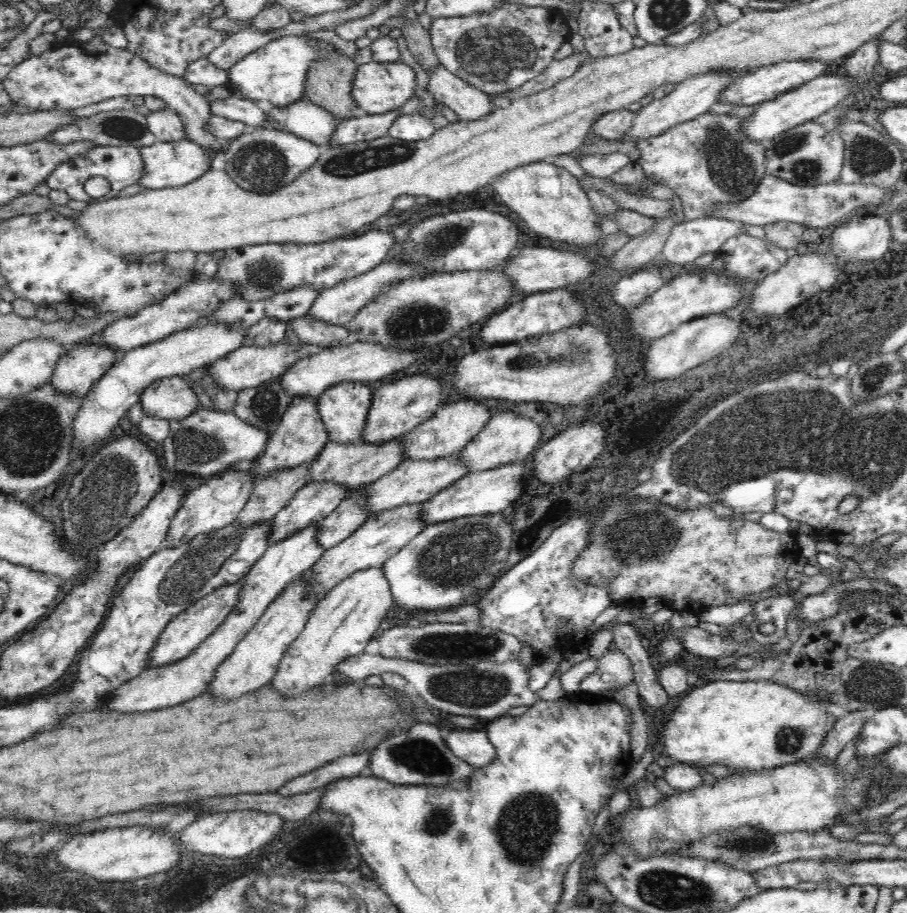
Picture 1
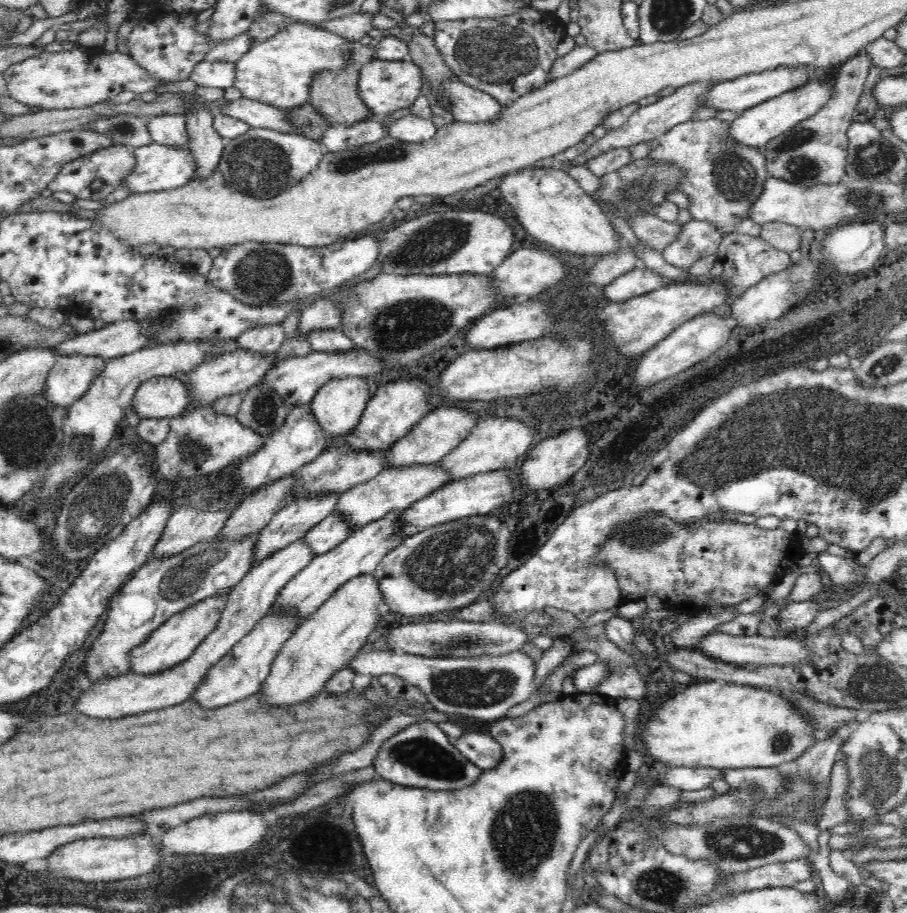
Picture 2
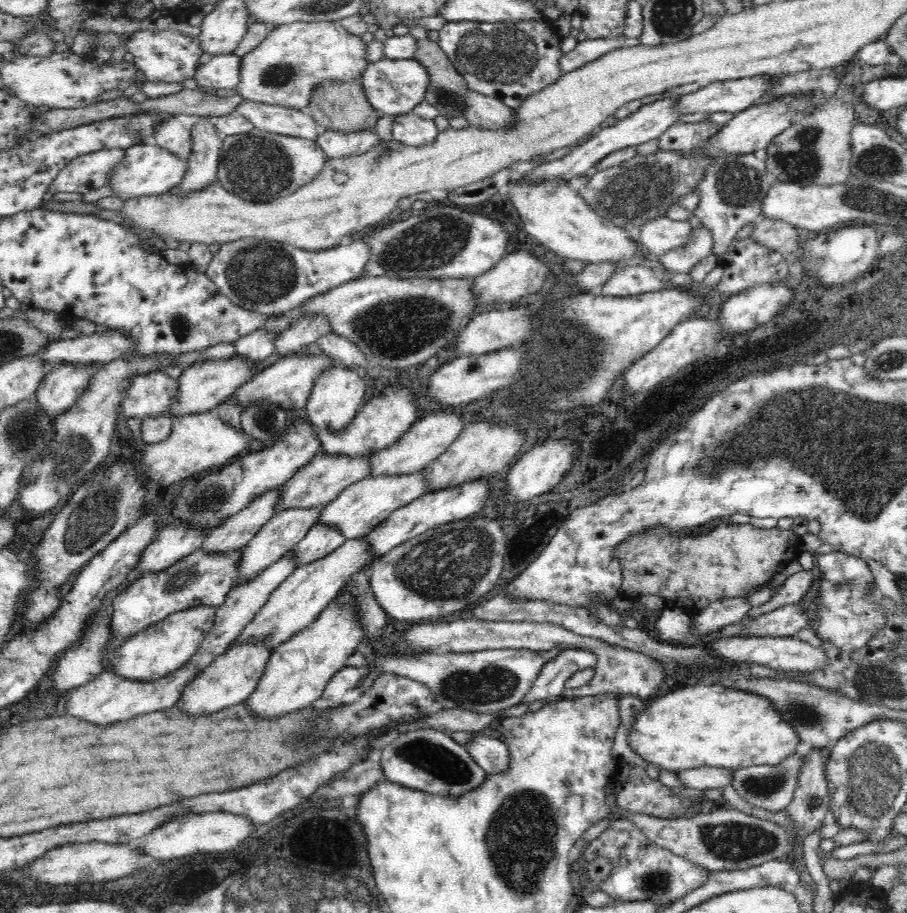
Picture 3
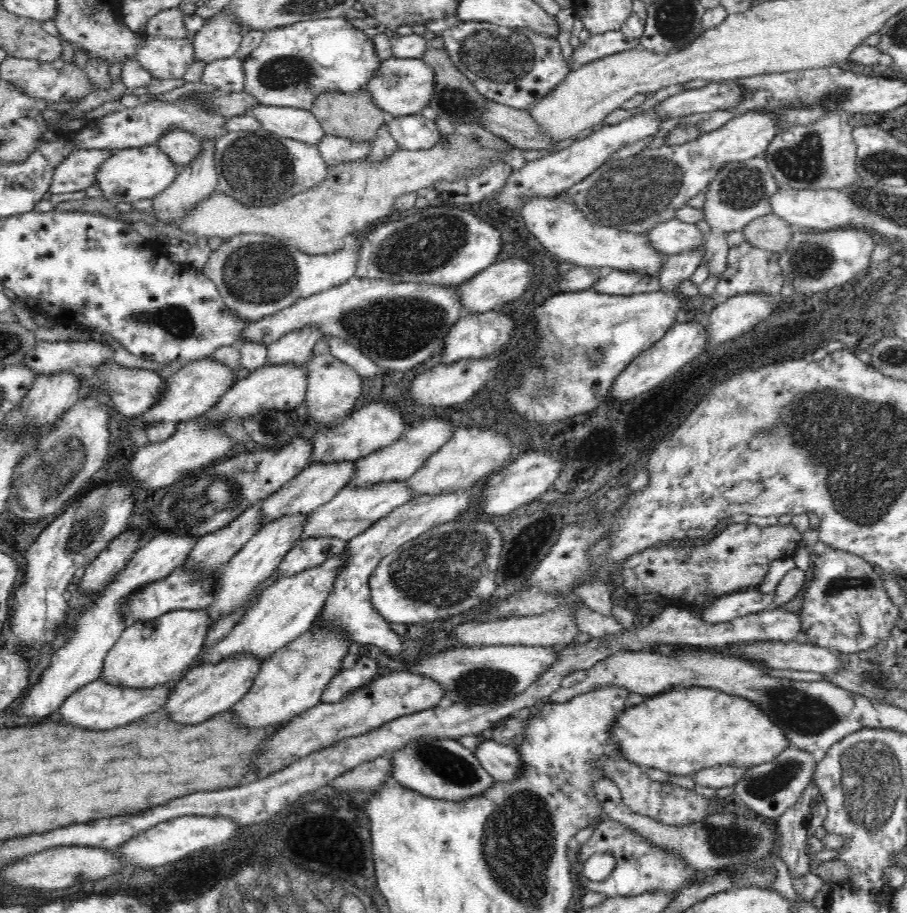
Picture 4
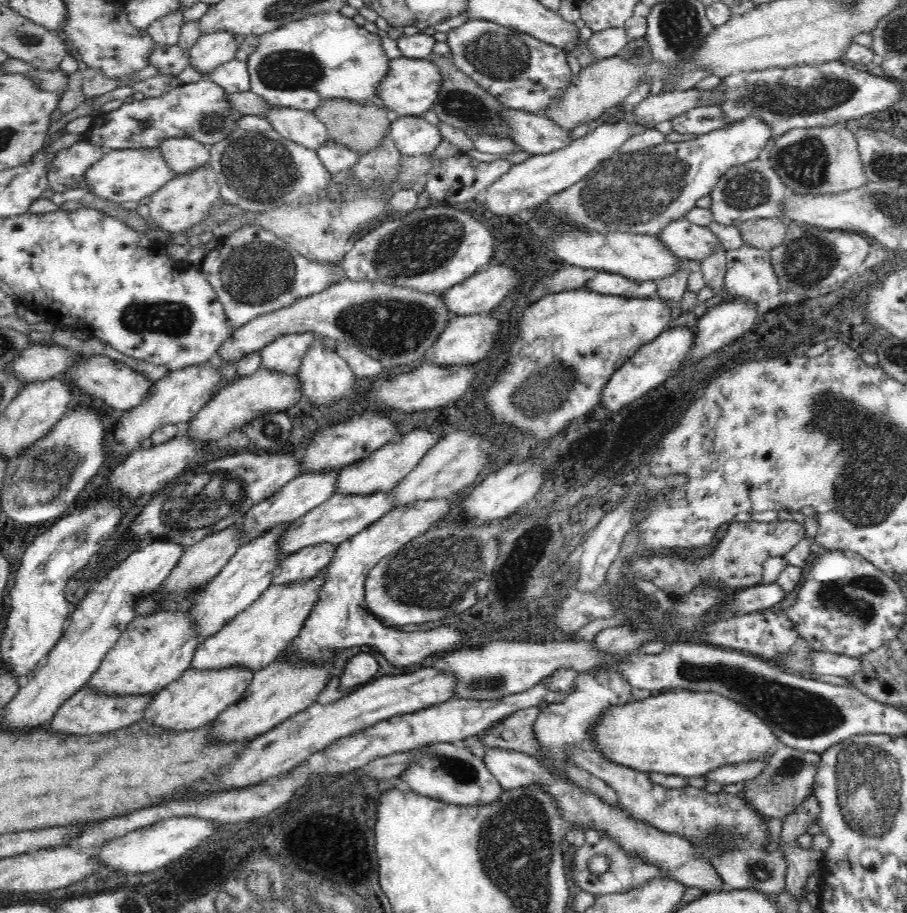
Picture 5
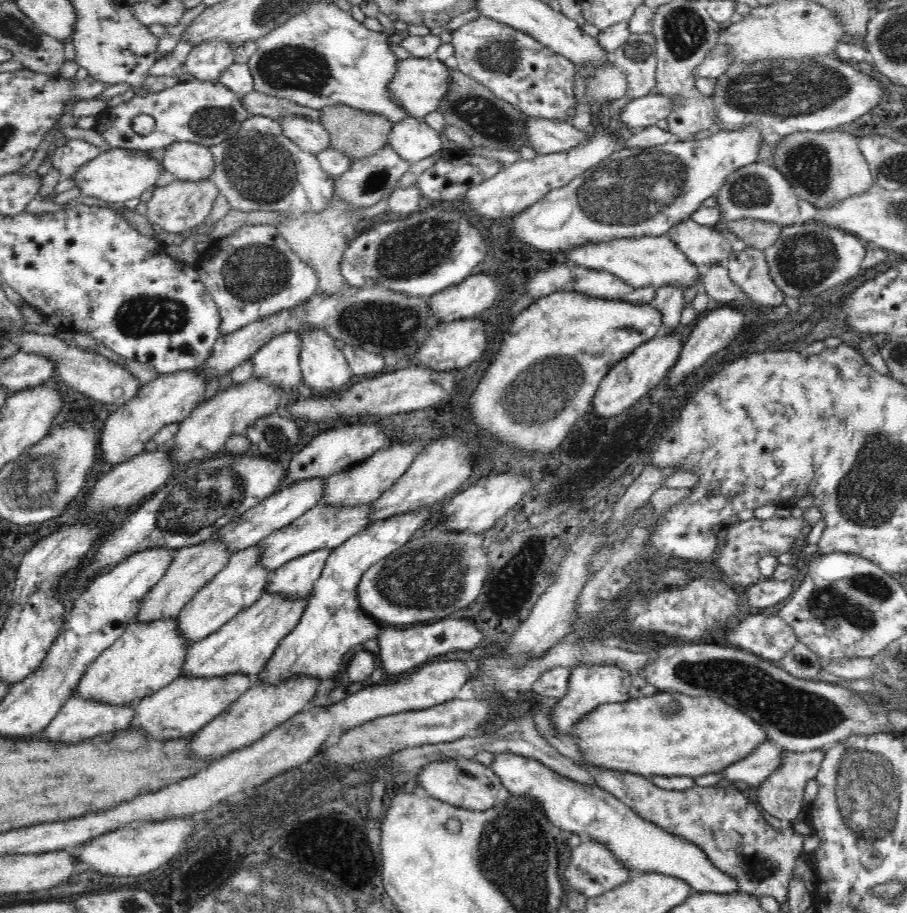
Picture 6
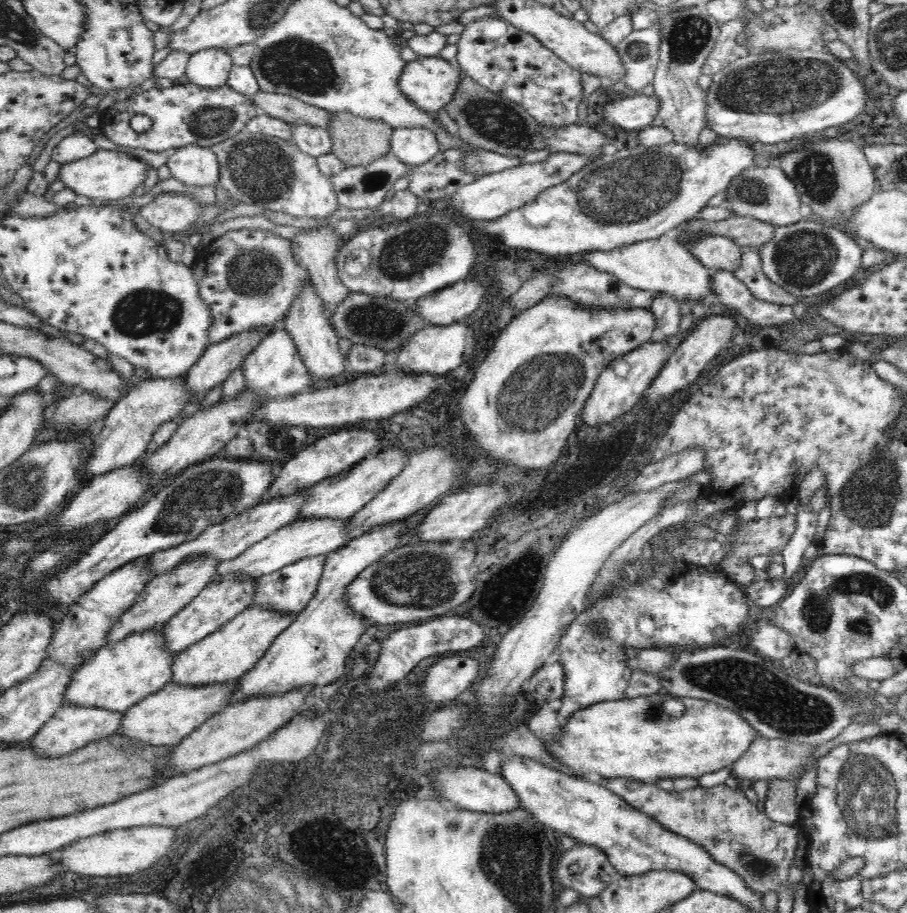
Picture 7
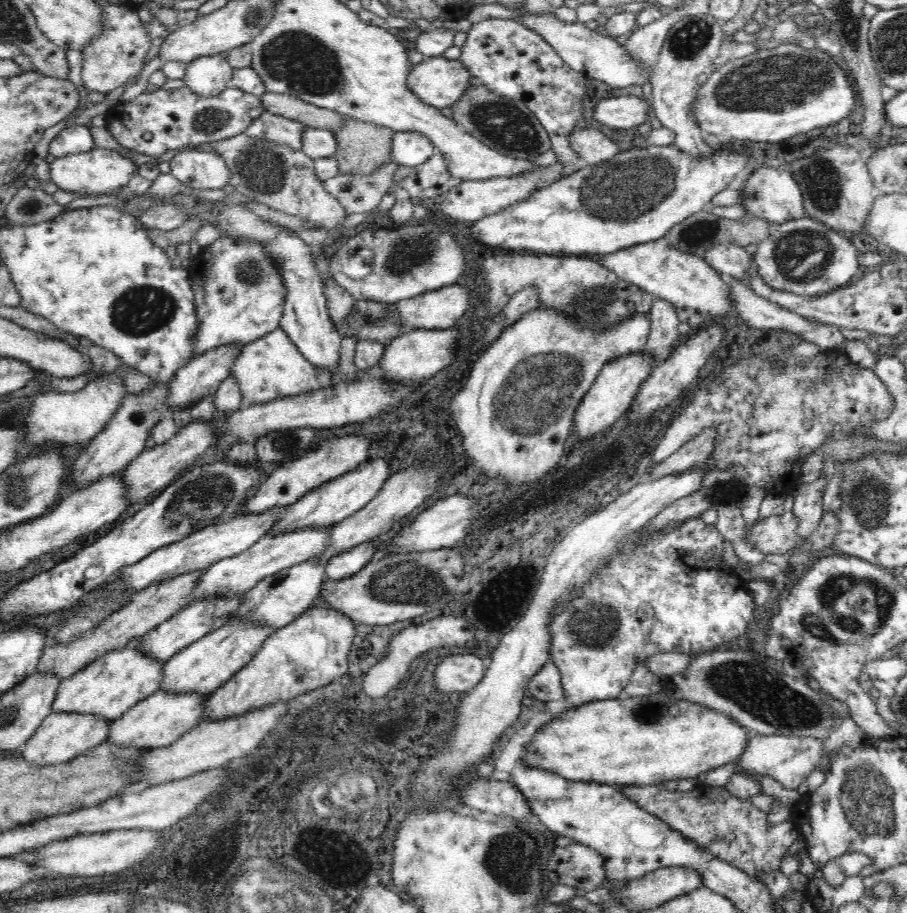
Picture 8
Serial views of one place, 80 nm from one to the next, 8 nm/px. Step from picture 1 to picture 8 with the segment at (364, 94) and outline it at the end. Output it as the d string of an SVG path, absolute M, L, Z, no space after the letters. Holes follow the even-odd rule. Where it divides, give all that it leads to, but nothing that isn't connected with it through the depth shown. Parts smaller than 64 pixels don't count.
M443 55L425 57L420 63L412 65L407 76L407 86L416 97L422 100L422 103L438 109L451 108L472 83L476 83L476 80L459 60L450 60Z

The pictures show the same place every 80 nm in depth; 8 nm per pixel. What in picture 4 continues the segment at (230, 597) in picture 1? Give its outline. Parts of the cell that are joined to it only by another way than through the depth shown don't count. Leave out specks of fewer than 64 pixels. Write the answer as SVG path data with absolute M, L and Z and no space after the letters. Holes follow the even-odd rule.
M204 609L174 610L154 620L130 624L108 651L100 677L118 687L136 689L180 680L204 647L210 627L210 615Z

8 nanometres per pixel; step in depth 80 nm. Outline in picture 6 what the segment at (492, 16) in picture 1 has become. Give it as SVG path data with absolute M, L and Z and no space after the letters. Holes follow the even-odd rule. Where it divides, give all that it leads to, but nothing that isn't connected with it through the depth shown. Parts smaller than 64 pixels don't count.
M481 15L451 34L459 71L489 88L494 96L520 109L525 116L569 123L574 120L576 66L566 57L524 32Z

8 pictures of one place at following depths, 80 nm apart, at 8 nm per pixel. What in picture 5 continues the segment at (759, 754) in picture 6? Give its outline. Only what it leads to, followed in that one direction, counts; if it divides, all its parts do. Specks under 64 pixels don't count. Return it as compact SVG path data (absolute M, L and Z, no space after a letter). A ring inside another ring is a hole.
M770 756L750 762L738 762L738 764L724 765L705 774L707 782L718 782L718 784L736 784L756 778L769 761Z

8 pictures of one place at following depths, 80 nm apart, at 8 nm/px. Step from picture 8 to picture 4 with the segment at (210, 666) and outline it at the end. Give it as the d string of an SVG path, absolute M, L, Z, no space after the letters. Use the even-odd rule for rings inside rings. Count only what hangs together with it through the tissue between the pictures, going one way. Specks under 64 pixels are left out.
M346 550L331 556L317 567L298 572L297 575L280 577L274 585L262 592L262 597L252 604L250 610L242 616L242 620L234 626L232 632L218 640L214 646L204 649L202 664L212 664L223 661L236 653L246 653L258 657L260 664L268 660L273 652L284 648L286 644L297 639L301 634L309 631L318 618L318 614L324 608L325 600L334 589L338 572L342 570L342 564L346 564Z

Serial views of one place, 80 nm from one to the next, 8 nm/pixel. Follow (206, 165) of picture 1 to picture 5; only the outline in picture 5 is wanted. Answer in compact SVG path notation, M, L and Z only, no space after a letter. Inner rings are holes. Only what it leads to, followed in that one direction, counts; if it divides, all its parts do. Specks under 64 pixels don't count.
M159 147L156 148L129 148L124 150L107 149L102 158L94 166L88 168L85 182L91 186L92 194L118 203L139 202L146 196L158 192L168 180L175 177L174 171L166 163Z

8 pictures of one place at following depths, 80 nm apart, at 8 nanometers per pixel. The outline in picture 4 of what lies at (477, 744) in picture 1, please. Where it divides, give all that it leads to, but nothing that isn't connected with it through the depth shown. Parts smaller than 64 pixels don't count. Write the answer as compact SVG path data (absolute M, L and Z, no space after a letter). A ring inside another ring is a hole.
M488 735L481 737L475 756L496 781L513 781L523 767L514 746L500 744Z

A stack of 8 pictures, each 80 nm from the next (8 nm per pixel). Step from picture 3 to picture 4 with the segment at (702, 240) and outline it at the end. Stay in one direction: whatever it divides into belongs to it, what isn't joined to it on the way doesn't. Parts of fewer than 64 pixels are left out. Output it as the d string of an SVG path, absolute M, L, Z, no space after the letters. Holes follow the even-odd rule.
M696 248L692 252L666 255L662 270L659 272L661 290L679 293L680 282L690 279L696 268L704 260L705 249Z

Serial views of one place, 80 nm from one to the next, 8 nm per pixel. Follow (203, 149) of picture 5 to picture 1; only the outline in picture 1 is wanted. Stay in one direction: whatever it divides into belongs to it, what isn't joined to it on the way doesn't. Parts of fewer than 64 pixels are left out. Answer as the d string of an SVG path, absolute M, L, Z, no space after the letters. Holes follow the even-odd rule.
M170 109L147 112L147 127L157 141L174 142L186 138L186 131L178 114Z

